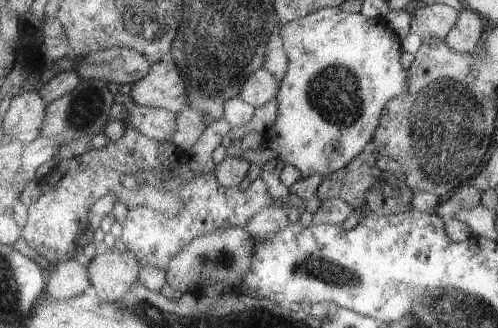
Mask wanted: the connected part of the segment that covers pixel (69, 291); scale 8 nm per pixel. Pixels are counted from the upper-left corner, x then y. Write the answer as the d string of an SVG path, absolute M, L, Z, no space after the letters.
M73 258L67 265L54 265L48 277L45 294L56 300L67 300L91 287L89 271Z

